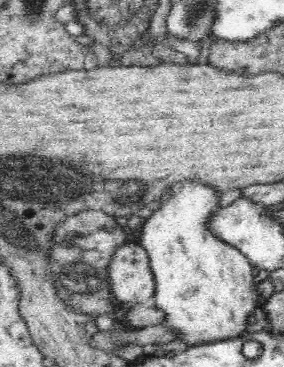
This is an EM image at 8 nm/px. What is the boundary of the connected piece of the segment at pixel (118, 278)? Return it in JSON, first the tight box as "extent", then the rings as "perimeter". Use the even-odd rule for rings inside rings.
{"extent":[107,245,155,304],"perimeter":[[[141,245],[119,246],[111,257],[107,274],[114,302],[148,304],[153,301],[155,275],[148,252]]]}

